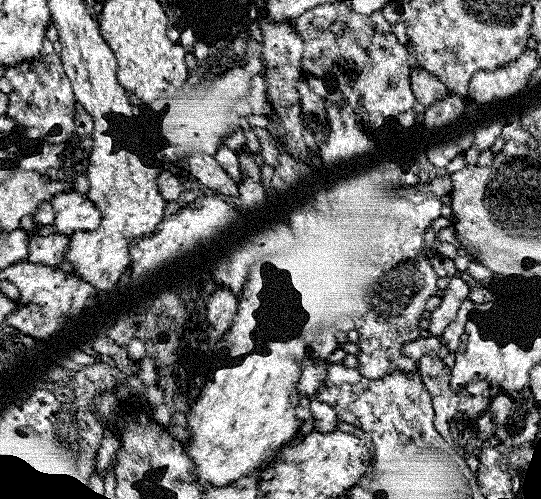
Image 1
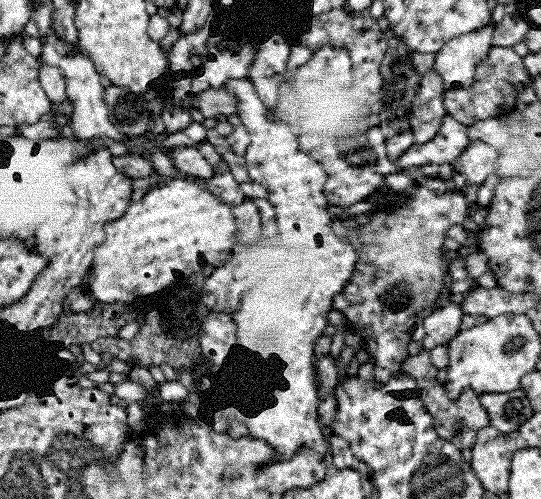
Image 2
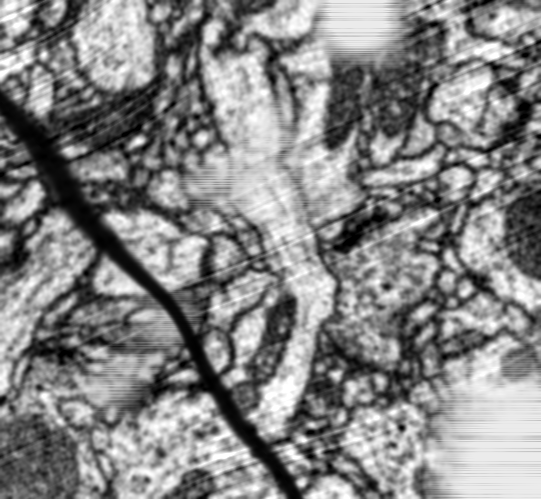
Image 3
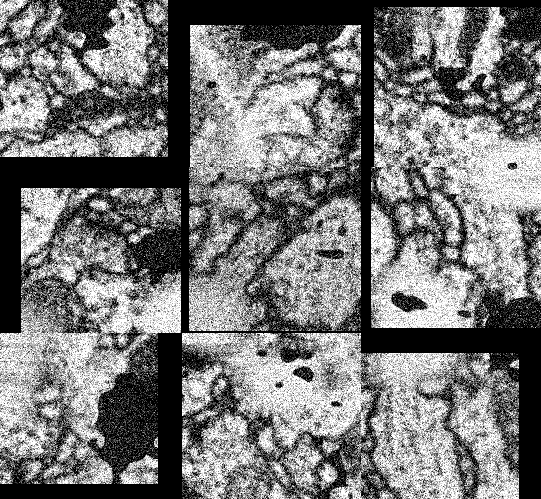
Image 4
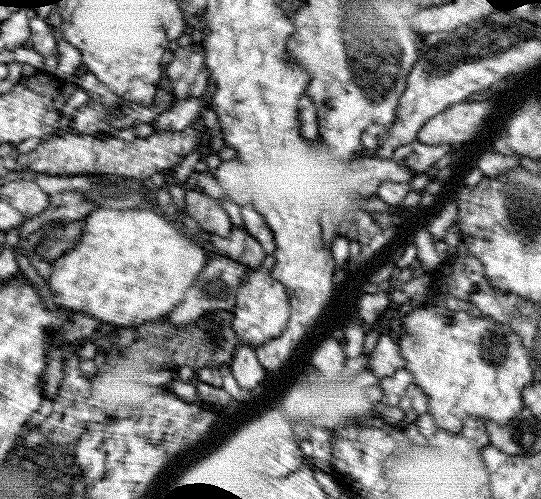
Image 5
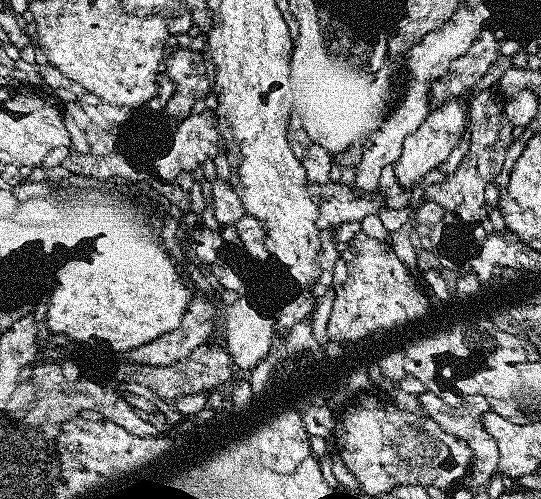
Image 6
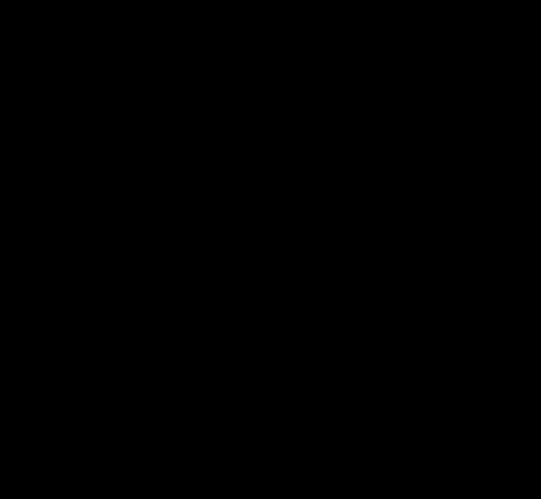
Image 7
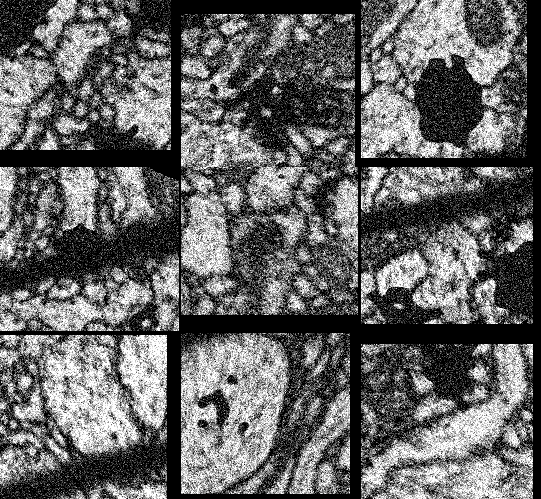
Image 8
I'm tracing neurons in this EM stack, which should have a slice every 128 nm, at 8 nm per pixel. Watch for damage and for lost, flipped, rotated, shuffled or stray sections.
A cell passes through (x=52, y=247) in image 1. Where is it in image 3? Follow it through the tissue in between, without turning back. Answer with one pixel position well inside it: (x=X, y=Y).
(x=32, y=200)

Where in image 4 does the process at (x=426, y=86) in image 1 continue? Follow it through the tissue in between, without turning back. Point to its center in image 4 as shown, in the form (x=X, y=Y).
(x=304, y=68)

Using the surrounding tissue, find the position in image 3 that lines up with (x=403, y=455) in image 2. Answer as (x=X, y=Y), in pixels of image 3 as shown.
(x=417, y=475)

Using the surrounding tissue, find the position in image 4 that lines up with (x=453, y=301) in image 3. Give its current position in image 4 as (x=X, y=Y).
(x=78, y=463)

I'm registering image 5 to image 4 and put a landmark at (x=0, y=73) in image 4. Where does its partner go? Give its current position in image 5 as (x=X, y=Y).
(x=6, y=69)

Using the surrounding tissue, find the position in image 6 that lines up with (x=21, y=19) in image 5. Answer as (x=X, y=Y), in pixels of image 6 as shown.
(x=0, y=30)

